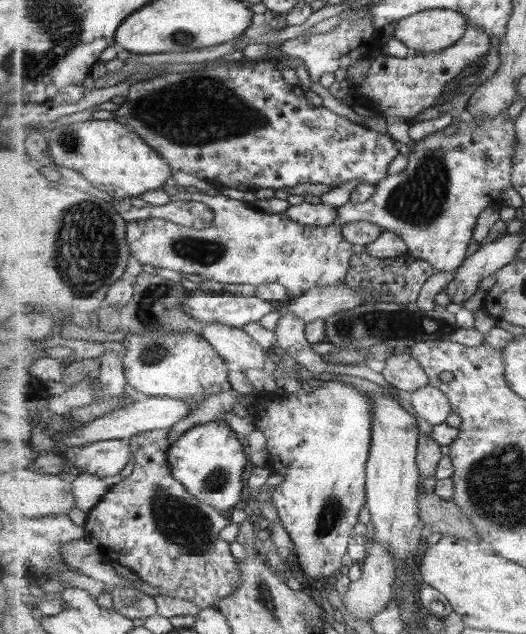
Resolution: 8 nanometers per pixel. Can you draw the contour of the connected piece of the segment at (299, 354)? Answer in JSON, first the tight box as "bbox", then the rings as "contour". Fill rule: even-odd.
{"bbox":[274,313,343,374],"contour":[[[283,313],[274,328],[277,334],[277,344],[274,350],[290,354],[296,362],[304,364],[314,374],[339,372],[343,364],[339,366],[339,363],[328,362],[322,354],[315,352],[307,339],[306,328],[307,323],[303,318]]]}

